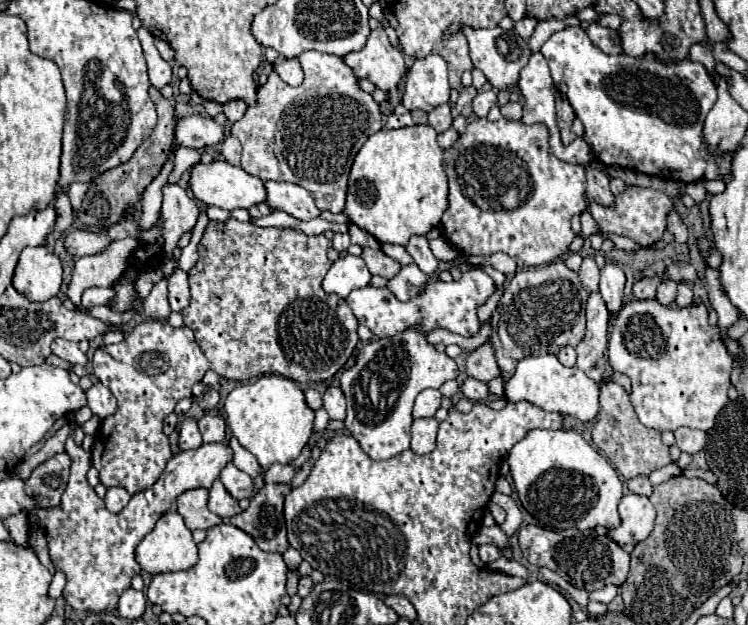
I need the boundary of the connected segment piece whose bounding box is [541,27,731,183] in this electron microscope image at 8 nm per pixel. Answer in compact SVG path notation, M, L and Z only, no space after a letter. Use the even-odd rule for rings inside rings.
M565 27L563 31L553 33L543 43L541 53L549 63L555 87L567 97L577 119L583 123L583 139L603 165L615 165L671 181L679 179L683 183L701 179L723 179L727 183L727 163L731 163L731 155L715 157L703 143L703 121L717 101L717 89L701 63L693 63L691 59L661 63L653 55L607 55L587 39L587 33L581 27Z

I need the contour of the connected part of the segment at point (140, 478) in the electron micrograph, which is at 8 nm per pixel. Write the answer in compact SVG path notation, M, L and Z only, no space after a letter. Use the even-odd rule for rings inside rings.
M147 321L137 325L131 333L125 335L125 339L117 345L105 345L95 351L93 357L93 373L95 377L111 389L111 393L117 399L117 411L105 419L101 419L101 425L95 433L93 453L91 461L99 471L101 483L105 487L125 487L127 493L135 495L147 487L151 487L167 461L173 457L169 437L163 433L163 419L175 409L179 399L191 397L191 387L203 379L203 375L209 369L209 361L199 349L195 335L189 327L171 327L167 321Z

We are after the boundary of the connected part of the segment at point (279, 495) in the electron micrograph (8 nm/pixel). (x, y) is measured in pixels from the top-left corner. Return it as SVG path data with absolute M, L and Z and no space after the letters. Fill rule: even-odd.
M265 485L259 489L245 511L235 515L231 523L247 531L263 551L285 553L289 549L285 517L283 517L283 489L281 485Z

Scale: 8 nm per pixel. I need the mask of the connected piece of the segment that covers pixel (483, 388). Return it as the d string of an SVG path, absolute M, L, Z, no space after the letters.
M469 377L469 379L463 383L461 391L463 391L463 395L465 395L467 399L471 399L471 401L475 401L475 403L477 403L477 401L485 401L485 399L489 397L487 385L481 383L481 381L477 381L477 379L473 379L473 377Z

